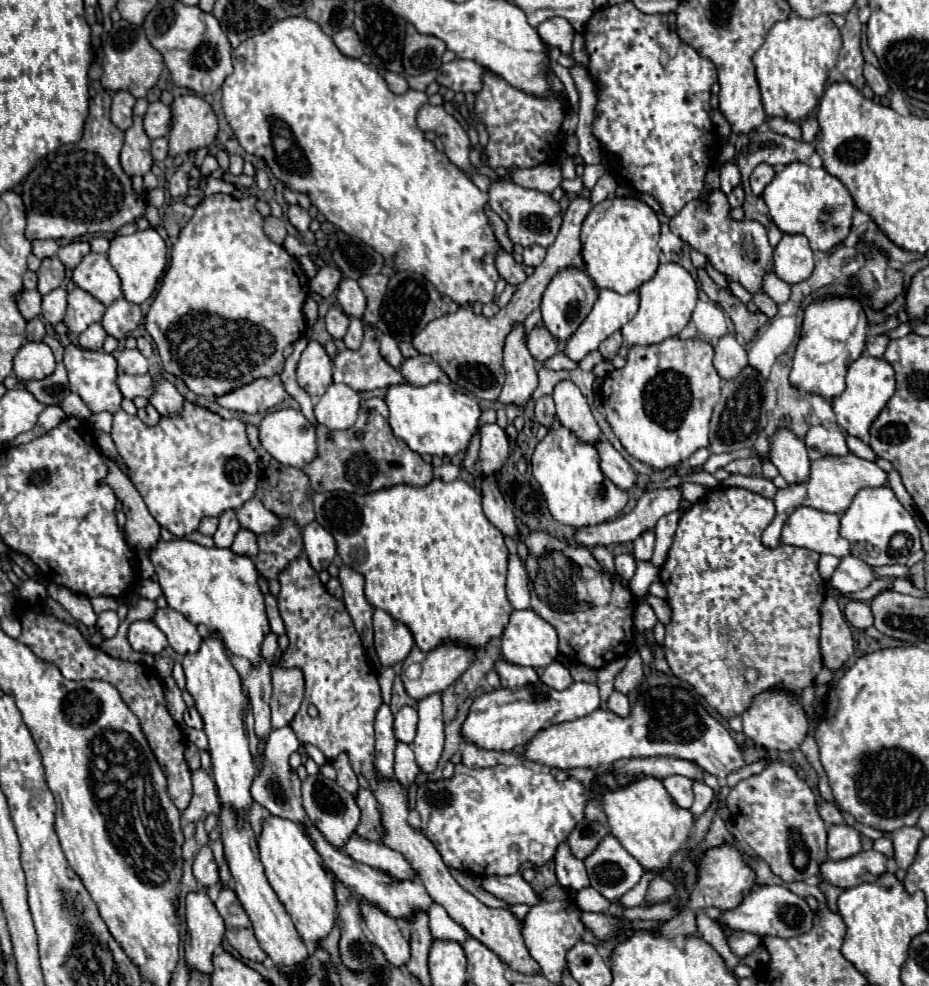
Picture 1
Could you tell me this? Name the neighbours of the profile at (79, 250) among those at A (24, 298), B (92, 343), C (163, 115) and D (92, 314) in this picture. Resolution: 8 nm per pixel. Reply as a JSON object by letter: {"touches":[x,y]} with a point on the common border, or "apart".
{"A":"apart","B":"apart","C":"apart","D":"apart"}

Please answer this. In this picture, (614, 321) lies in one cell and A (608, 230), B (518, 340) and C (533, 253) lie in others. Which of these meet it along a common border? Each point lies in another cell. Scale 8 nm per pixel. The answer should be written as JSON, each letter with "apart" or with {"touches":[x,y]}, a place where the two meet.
{"A":{"touches":[617,291]},"B":"apart","C":"apart"}

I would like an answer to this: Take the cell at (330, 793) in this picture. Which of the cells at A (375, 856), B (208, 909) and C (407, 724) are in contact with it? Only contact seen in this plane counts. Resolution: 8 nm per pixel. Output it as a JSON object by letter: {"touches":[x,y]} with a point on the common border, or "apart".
{"A":{"touches":[347,839]},"B":"apart","C":"apart"}

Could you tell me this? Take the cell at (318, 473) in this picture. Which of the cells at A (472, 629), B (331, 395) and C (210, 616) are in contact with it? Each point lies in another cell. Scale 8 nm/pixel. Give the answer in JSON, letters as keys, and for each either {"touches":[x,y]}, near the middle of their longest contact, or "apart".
{"A":{"touches":[376,490]},"B":{"touches":[347,427]},"C":"apart"}

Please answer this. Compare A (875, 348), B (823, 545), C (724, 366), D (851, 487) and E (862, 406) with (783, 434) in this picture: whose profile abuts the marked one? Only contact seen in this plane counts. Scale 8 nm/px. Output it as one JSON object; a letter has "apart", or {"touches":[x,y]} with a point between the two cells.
{"A":"apart","B":"apart","C":"apart","D":{"touches":[806,478]},"E":"apart"}

